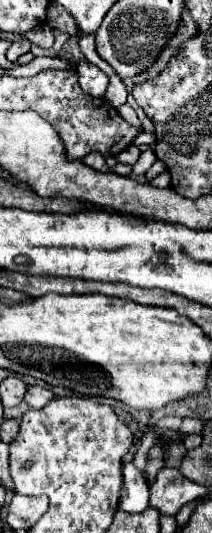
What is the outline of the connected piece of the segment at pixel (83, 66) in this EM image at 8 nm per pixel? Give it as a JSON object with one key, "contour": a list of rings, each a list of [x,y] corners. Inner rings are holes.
{"contour":[[[79,62],[77,64],[77,74],[79,74],[79,84],[81,88],[89,94],[89,96],[97,96],[103,98],[107,92],[107,84],[109,78],[105,76],[105,72],[101,72],[97,66],[93,66],[91,62]]]}

